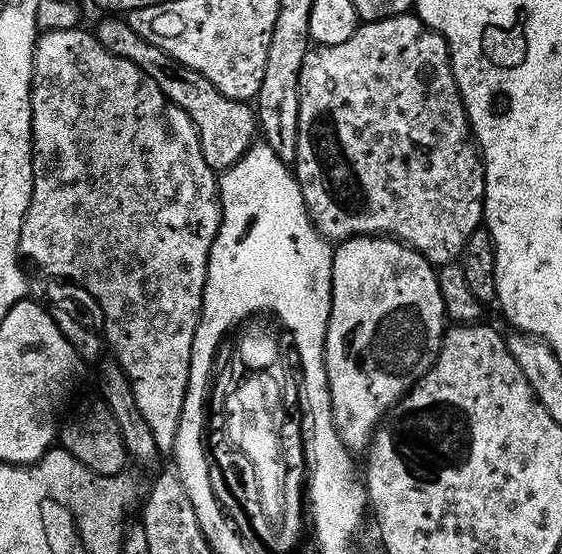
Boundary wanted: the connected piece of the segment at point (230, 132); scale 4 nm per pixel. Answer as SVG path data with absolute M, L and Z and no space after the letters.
M106 18L110 19L104 20L99 25L98 31L96 30L100 45L104 45L108 53L135 63L145 75L152 77L152 81L156 81L156 85L160 85L160 89L173 106L179 107L181 111L185 111L190 116L190 120L202 136L204 157L215 173L225 173L234 164L240 162L255 142L256 115L251 104L238 103L235 99L221 95L200 73L187 67L181 67L172 57L156 49L156 45L144 41L144 37L140 37L131 29L125 18Z

